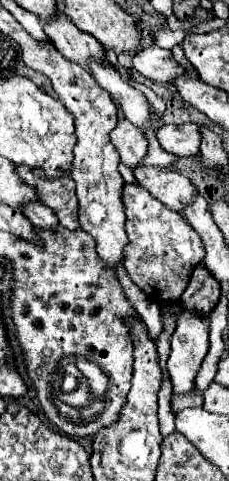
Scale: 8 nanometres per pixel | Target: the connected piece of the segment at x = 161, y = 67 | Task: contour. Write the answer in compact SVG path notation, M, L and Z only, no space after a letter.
M161 47L139 51L139 55L133 57L133 69L139 71L143 77L163 85L169 85L179 73L183 73L183 67L173 59L173 53Z

